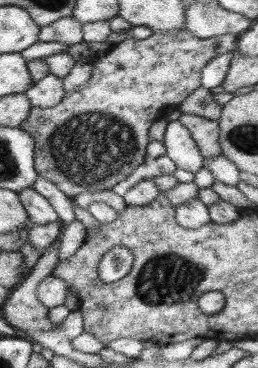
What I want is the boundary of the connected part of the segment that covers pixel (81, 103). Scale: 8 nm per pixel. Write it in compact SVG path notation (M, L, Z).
M181 28L171 34L157 32L146 39L137 40L130 36L111 45L105 54L93 60L91 78L85 86L65 92L61 102L53 107L31 106L21 128L35 140L34 169L71 199L83 193L112 189L117 183L123 183L135 167L147 159L151 124L165 117L167 107L177 107L185 97L189 97L201 85L201 69L217 54L235 51L238 38L235 34L225 33L203 39Z

